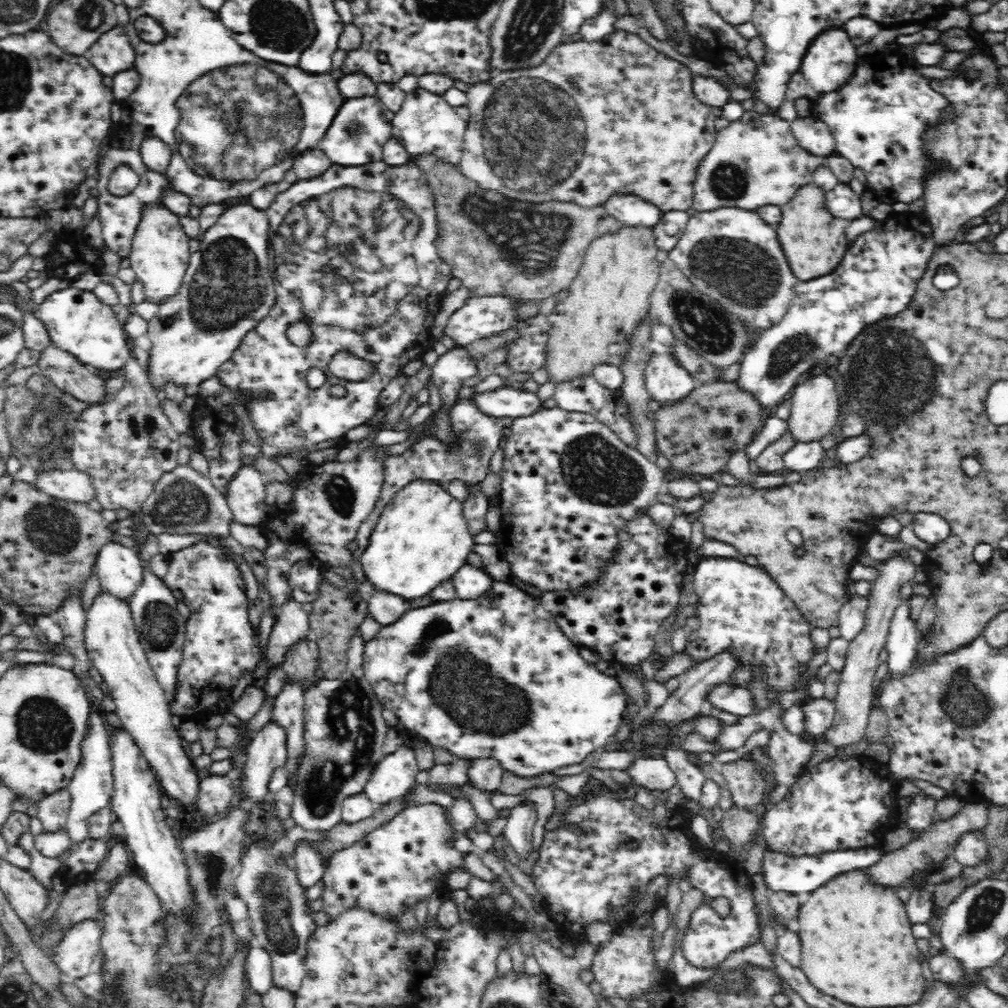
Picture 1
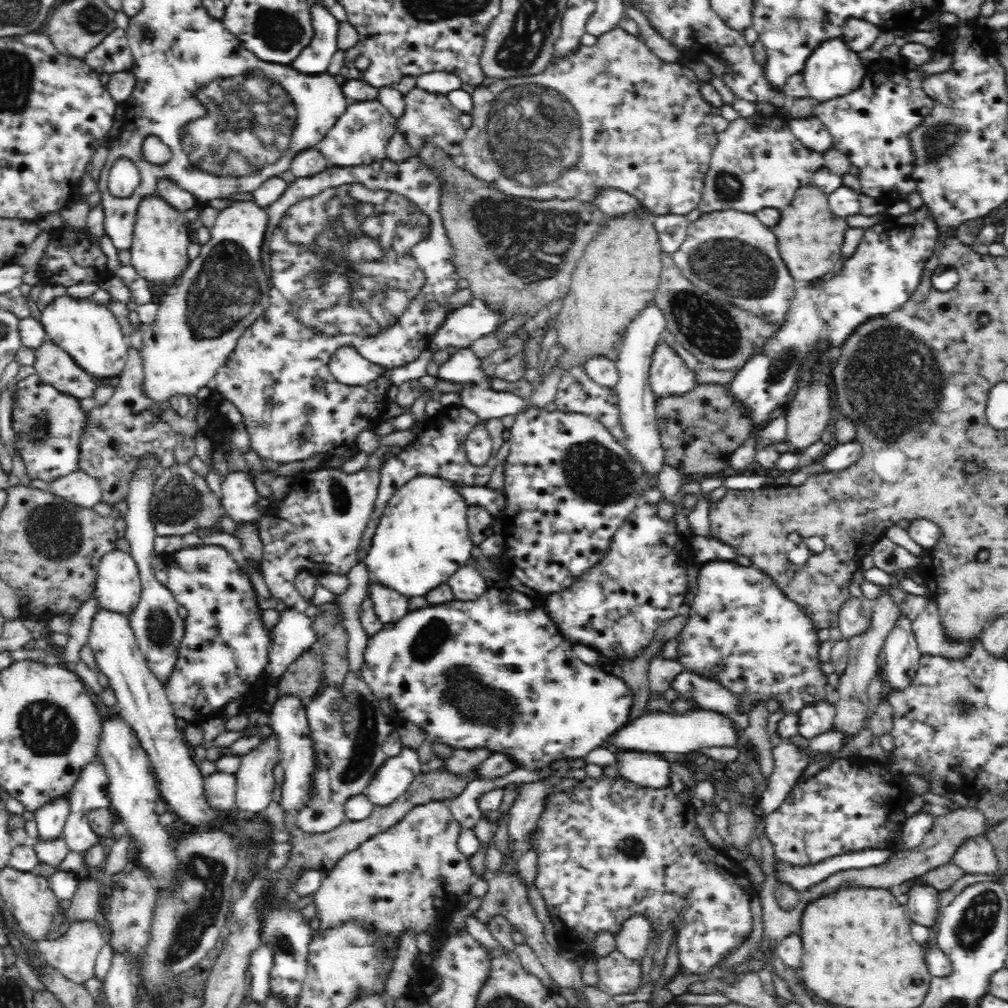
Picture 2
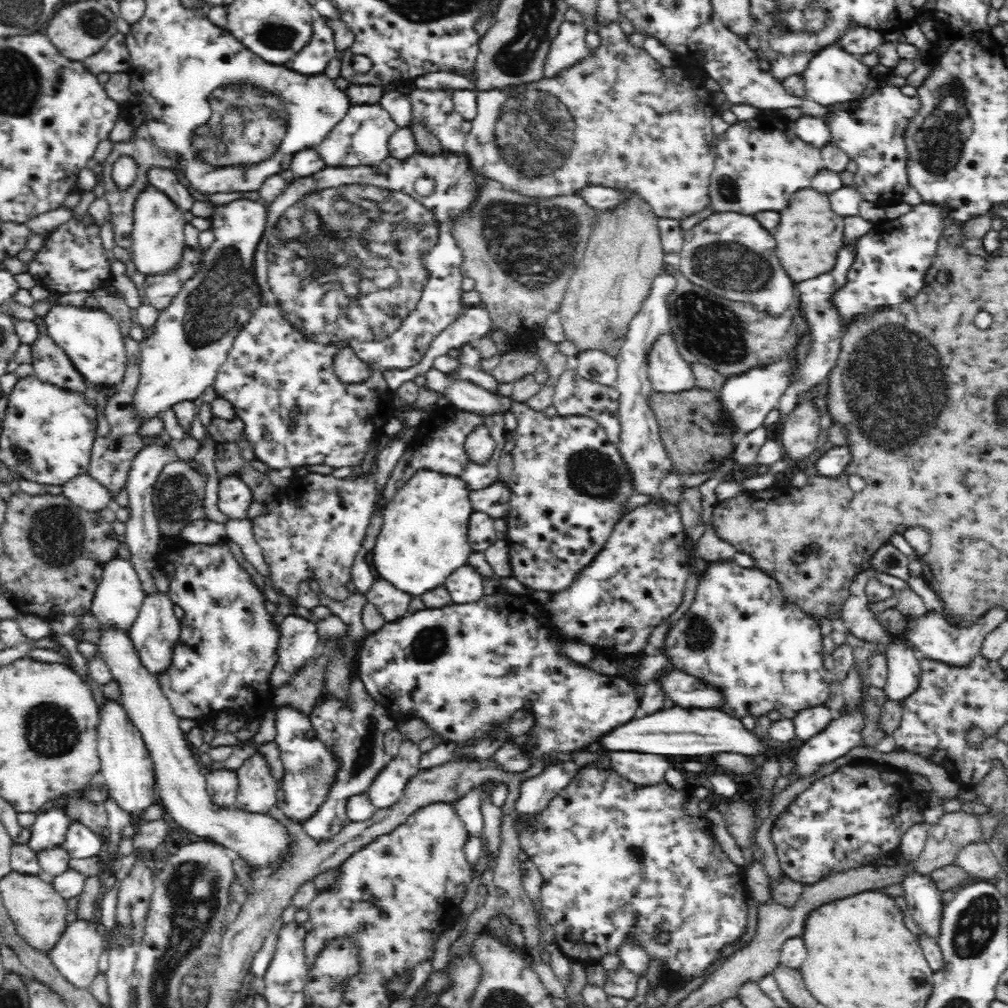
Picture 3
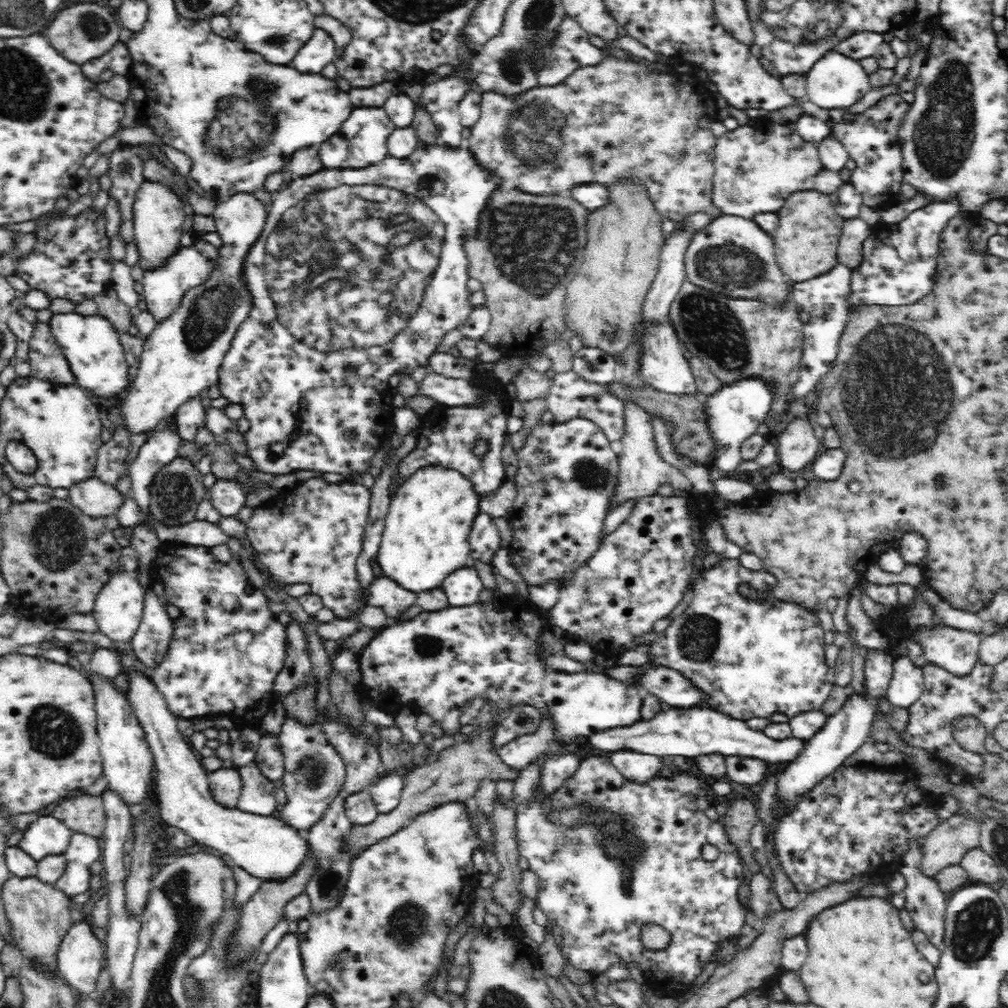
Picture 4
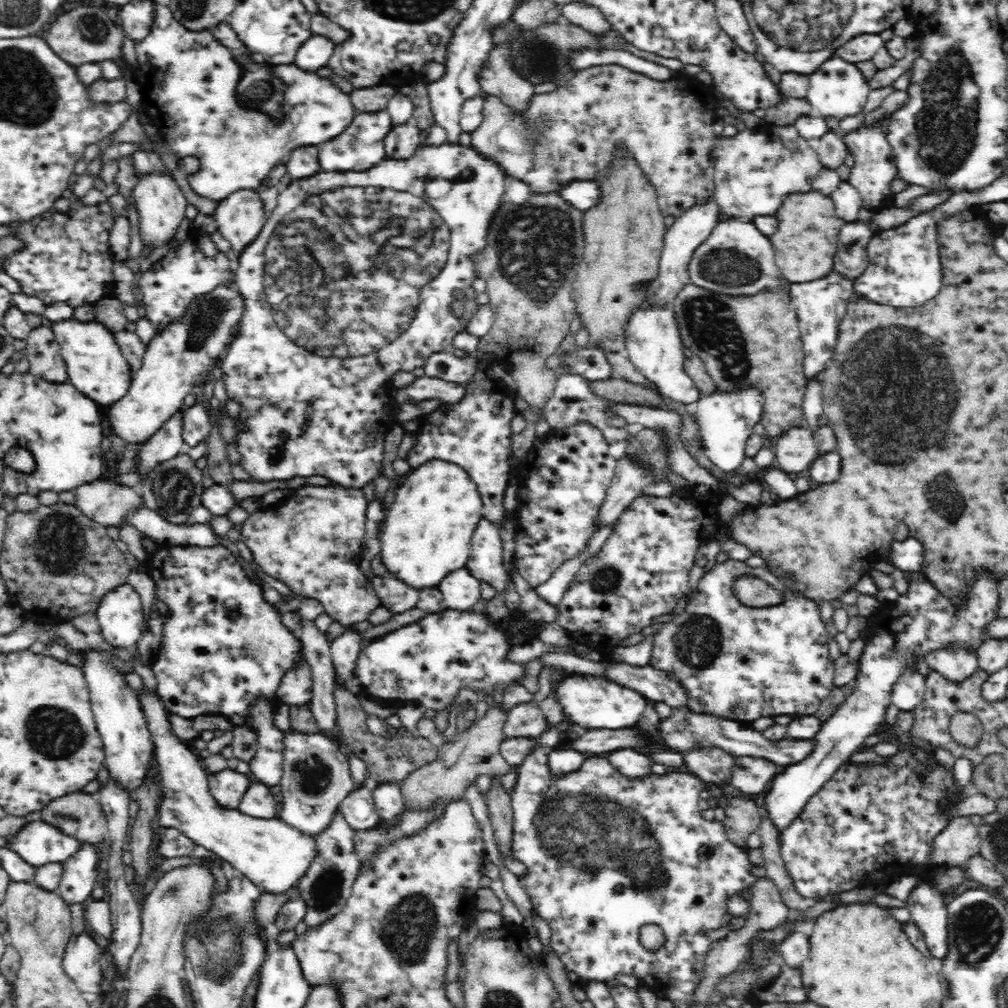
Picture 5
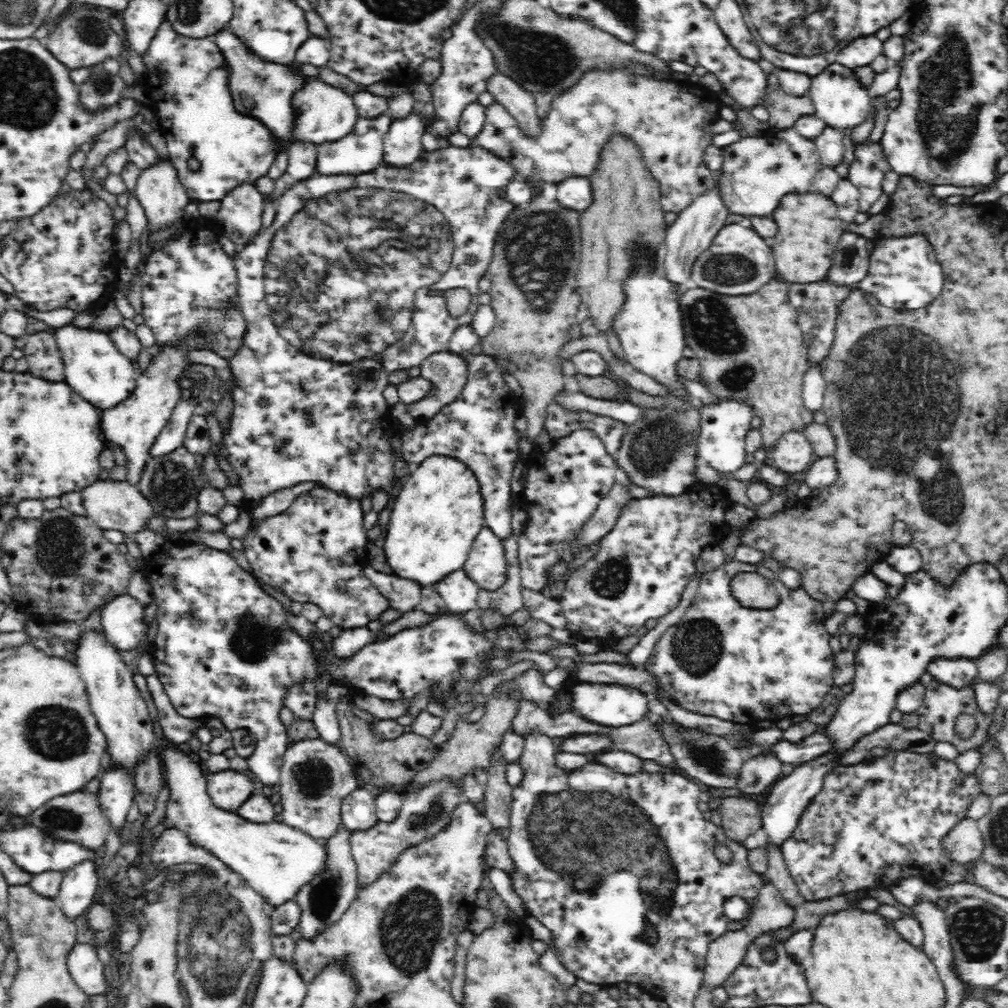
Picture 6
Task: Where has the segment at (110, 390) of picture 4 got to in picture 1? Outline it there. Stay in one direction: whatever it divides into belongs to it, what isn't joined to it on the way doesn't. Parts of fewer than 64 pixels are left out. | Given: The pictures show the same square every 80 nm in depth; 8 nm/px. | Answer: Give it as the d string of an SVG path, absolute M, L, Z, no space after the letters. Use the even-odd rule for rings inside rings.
M70 285L62 287L62 290L50 294L45 302L38 305L33 316L44 323L52 346L101 371L121 369L132 356L128 337L122 329L123 324L115 316L113 308L101 302L93 291Z

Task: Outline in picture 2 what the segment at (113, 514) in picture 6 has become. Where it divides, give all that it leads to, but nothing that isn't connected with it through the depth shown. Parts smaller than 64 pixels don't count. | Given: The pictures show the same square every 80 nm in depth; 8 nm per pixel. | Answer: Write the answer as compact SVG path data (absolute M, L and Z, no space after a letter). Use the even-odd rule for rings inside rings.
M80 469L50 479L48 492L86 508L92 508L95 504L100 503L101 492L98 481Z

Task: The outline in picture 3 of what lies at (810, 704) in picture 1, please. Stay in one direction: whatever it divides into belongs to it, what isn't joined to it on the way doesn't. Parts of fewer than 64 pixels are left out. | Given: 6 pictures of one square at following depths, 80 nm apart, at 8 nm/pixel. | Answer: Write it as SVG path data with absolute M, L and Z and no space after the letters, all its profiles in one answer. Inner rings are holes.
M825 704L801 710L792 718L797 740L800 743L808 741L809 738L822 732L824 728L828 728L830 722L840 716L841 712L839 710L828 708Z

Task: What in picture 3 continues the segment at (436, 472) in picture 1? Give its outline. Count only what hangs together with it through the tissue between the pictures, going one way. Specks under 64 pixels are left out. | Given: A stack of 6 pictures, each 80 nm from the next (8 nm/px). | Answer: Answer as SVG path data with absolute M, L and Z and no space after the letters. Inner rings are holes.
M450 404L436 407L434 411L425 415L424 421L420 424L420 429L418 429L411 440L406 443L404 454L402 454L400 460L396 462L381 488L379 499L377 499L377 508L381 508L383 511L397 490L400 490L402 485L408 482L413 474L420 472L420 470L431 470L438 474L459 478L463 480L466 490L470 491L486 488L494 484L499 476L498 459L502 456L502 449L507 437L508 434L504 427L503 416L486 416L486 418L484 418L483 416L458 409ZM479 424L484 424L490 429L490 435L494 437L494 442L497 447L497 449L494 450L492 458L488 460L486 464L482 464L482 466L468 460L468 455L465 451L466 437Z

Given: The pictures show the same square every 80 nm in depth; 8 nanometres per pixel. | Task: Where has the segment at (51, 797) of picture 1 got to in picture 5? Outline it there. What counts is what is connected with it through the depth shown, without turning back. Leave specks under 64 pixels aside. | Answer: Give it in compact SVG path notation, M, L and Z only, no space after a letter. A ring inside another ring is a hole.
M34 820L7 838L6 847L18 851L26 861L38 868L50 861L63 863L75 853L79 840L64 833L46 820Z

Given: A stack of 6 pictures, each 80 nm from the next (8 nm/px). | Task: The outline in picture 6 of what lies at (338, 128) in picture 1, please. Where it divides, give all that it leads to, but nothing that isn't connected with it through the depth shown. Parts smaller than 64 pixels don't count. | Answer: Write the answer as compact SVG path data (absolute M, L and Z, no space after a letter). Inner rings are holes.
M386 113L374 118L359 116L354 132L350 131L344 138L317 145L316 170L320 174L360 174L360 172L370 172L378 168L384 164L383 138L392 122L392 118Z

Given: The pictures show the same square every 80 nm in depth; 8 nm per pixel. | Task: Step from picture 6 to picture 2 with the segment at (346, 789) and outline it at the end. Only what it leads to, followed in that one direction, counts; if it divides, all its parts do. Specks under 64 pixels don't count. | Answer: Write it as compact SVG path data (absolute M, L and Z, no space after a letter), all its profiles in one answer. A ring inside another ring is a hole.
M288 693L280 695L269 712L269 726L278 733L280 751L282 752L282 769L285 771L285 780L282 786L282 796L279 802L284 811L297 811L310 794L312 786L312 772L314 772L314 751L311 750L309 739L309 724L305 713L304 699Z

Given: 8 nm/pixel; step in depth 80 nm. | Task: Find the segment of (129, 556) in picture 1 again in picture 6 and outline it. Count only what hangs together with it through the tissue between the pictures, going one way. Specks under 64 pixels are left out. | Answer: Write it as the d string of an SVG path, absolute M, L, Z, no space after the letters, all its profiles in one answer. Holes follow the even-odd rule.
M118 593L101 607L103 637L119 651L133 650L144 636L144 606L129 593Z

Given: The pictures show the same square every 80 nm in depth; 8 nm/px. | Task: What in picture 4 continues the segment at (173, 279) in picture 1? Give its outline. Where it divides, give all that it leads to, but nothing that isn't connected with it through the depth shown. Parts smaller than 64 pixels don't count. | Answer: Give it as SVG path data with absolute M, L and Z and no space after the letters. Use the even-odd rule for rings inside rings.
M145 181L138 188L137 197L133 204L134 217L134 244L138 248L138 266L146 271L158 271L166 268L171 258L180 253L182 244L182 224L184 224L182 201L171 191L168 186Z

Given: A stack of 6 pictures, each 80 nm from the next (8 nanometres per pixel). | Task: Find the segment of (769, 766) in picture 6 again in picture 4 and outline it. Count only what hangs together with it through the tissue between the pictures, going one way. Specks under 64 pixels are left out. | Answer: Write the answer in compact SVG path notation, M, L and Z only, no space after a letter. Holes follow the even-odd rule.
M726 756L725 777L737 785L753 788L762 784L768 776L769 765L765 761L746 756Z

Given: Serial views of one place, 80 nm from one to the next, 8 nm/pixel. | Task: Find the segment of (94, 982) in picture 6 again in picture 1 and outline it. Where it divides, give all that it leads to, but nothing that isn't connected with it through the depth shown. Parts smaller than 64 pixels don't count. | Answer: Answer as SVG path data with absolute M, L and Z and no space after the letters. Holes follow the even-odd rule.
M94 919L77 922L66 931L52 960L67 980L82 978L93 972L102 931L102 924Z

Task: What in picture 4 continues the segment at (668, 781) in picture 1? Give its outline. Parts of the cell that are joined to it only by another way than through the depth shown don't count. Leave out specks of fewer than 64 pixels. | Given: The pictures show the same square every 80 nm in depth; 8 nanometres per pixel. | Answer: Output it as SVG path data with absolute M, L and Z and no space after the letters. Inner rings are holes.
M633 751L614 752L614 754L610 754L609 760L624 776L624 779L637 784L647 784L658 779L662 768L664 768L662 758Z

